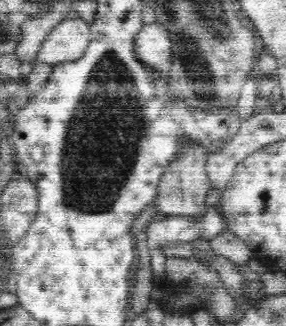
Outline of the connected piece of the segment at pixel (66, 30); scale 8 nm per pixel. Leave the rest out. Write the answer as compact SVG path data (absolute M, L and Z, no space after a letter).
M82 18L61 21L45 38L36 60L53 67L81 59L91 39L89 25Z

